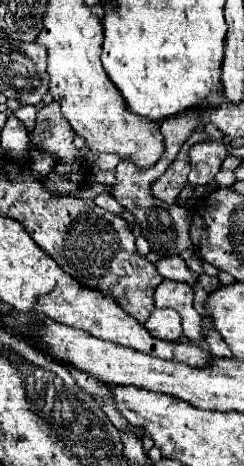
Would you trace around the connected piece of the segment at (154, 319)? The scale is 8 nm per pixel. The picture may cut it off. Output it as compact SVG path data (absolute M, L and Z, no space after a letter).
M155 308L145 324L149 332L153 332L153 336L163 340L181 340L183 336L181 318L177 316L177 312L173 312L173 308Z

